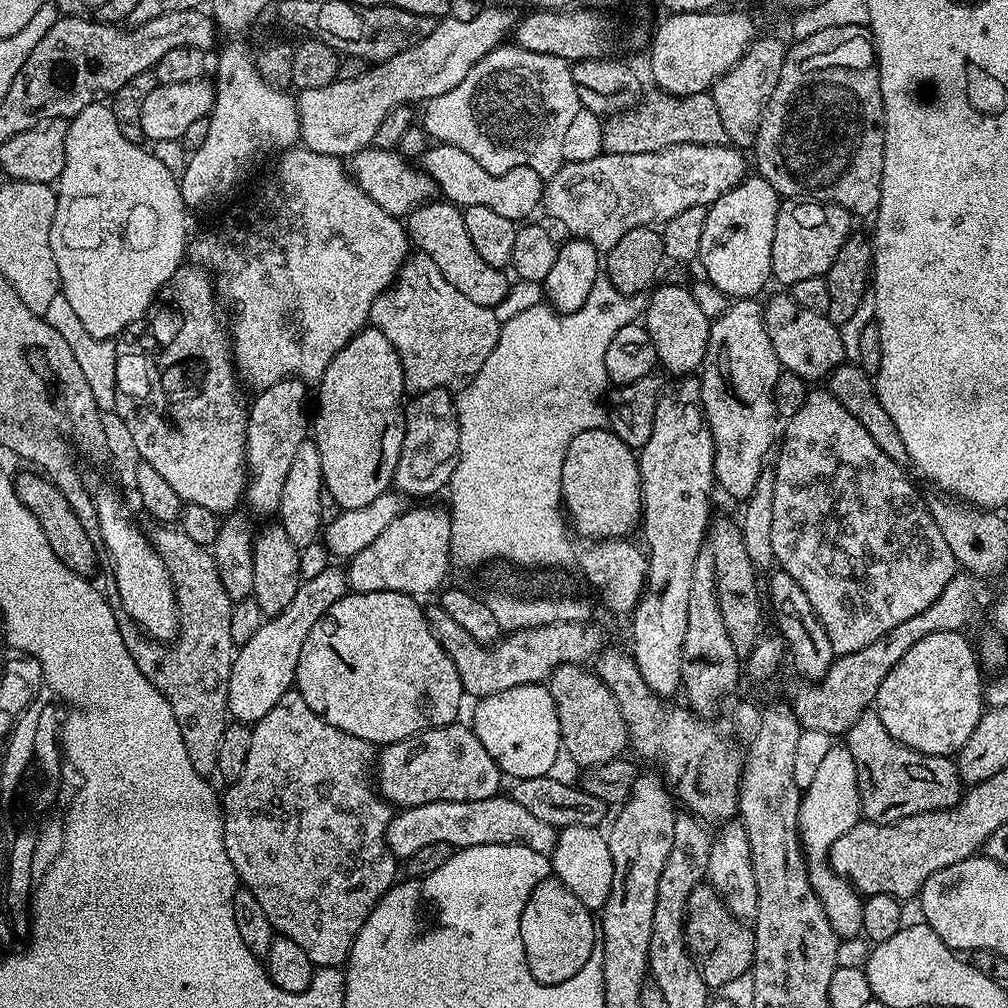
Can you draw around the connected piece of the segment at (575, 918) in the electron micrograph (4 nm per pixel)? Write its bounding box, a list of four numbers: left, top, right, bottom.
[519,876,598,988]

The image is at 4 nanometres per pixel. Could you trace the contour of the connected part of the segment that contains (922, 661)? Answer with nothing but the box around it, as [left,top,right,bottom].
[874,631,986,756]

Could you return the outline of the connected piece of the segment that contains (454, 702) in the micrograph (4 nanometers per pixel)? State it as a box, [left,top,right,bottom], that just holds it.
[294,591,466,746]

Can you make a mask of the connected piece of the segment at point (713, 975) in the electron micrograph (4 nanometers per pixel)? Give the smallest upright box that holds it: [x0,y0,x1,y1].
[686,882,756,990]

